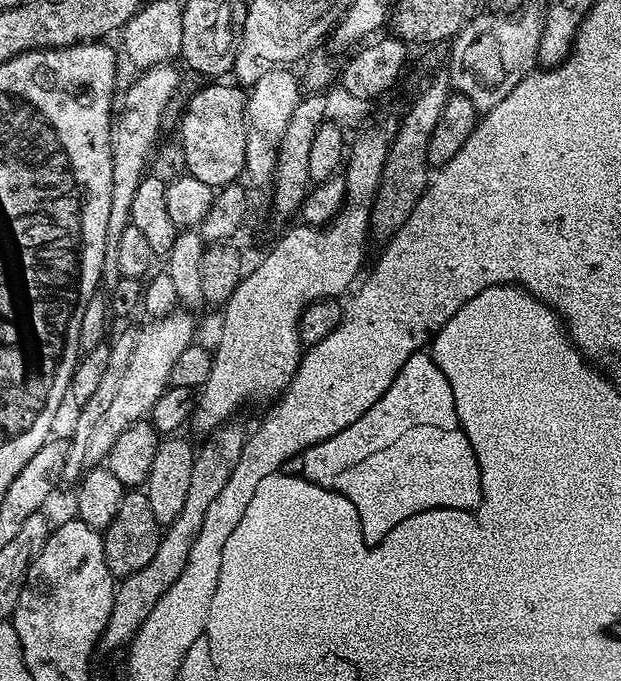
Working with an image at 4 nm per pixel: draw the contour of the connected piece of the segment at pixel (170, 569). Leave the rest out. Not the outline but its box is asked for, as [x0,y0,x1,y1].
[98,422,246,653]

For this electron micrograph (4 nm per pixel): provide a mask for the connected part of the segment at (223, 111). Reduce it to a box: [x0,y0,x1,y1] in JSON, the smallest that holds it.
[178,82,248,190]

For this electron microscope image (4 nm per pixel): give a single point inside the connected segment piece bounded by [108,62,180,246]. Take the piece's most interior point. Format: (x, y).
(134, 134)

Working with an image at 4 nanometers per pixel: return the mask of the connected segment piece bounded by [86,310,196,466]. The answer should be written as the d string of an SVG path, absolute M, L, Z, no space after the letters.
M177 310L168 316L157 316L144 329L139 329L136 337L134 354L130 358L130 366L126 366L126 374L122 374L122 384L105 406L101 420L91 425L90 446L86 446L86 461L96 466L107 457L110 446L122 430L134 426L139 420L151 413L154 402L170 387L170 370L174 370L174 362L182 355L186 346L194 343L192 336L196 332L196 324L188 310Z

